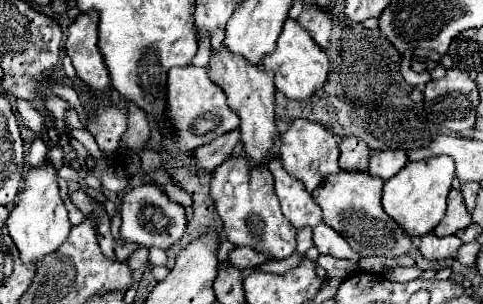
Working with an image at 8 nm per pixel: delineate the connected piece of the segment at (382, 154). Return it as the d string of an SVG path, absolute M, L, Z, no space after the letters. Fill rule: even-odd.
M390 149L390 151L372 151L370 157L370 175L388 181L408 163L408 155L404 149Z

